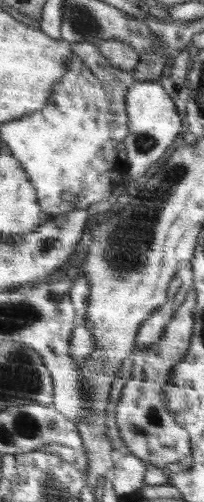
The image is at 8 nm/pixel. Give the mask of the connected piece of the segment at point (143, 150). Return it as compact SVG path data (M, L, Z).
M153 81L135 82L133 85L128 87L126 95L127 113L130 114L130 135L127 136L127 159L128 169L127 173L129 179L139 178L139 175L143 175L149 165L153 165L159 157L165 155L165 151L173 145L175 137L181 133L181 117L177 115L175 111L175 105L173 101L169 99L169 95L163 91L163 87L159 83L153 83Z

